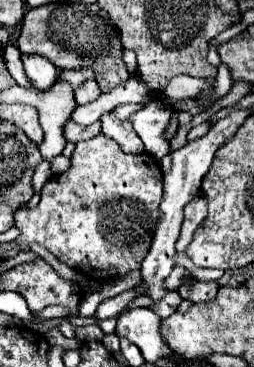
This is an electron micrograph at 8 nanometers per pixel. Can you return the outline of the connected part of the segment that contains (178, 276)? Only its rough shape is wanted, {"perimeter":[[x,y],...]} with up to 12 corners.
{"perimeter":[[175,265],[164,284],[169,291],[177,290],[189,277],[185,267]]}

